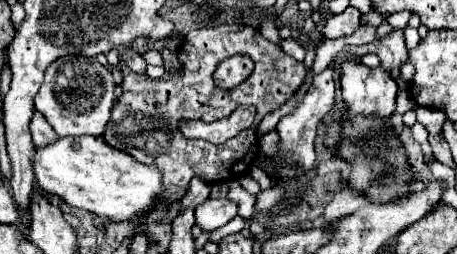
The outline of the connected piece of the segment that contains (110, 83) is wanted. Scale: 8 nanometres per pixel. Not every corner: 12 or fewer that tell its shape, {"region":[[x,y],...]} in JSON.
{"region":[[98,60],[52,62],[34,98],[58,136],[102,136],[114,78]]}

